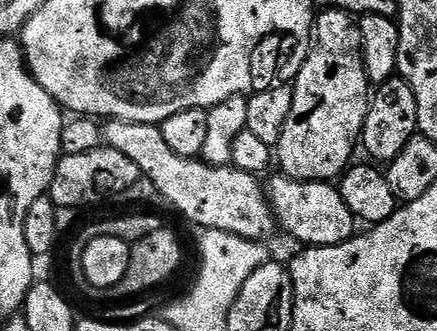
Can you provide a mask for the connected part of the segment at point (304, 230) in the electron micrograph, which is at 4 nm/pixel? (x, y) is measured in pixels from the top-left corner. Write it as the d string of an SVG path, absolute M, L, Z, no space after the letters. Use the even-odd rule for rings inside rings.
M284 174L270 175L264 185L265 195L273 211L273 217L277 220L280 231L294 236L301 246L324 249L327 246L335 246L353 239L355 235L355 221L351 210L347 210L347 202L343 202L341 189L336 183L323 180L291 180Z

